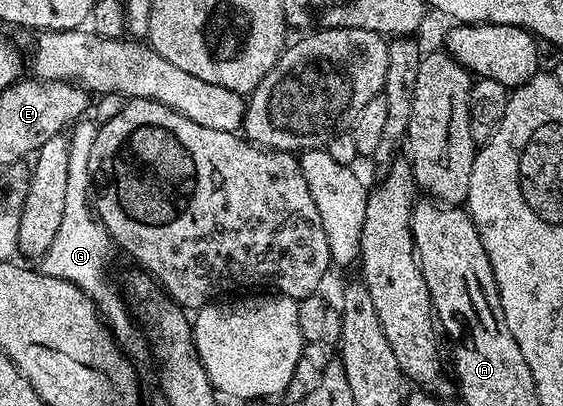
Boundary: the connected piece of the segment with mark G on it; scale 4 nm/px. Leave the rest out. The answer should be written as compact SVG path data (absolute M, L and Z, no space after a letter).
M70 181L66 185L66 213L62 213L62 226L54 236L54 245L50 252L50 260L52 259L50 274L62 281L70 281L78 285L78 289L86 292L103 315L109 331L121 344L128 345L136 335L136 327L132 324L132 315L127 307L129 304L121 288L119 291L108 280L110 240L107 229L94 210L93 191L93 184L88 181Z

